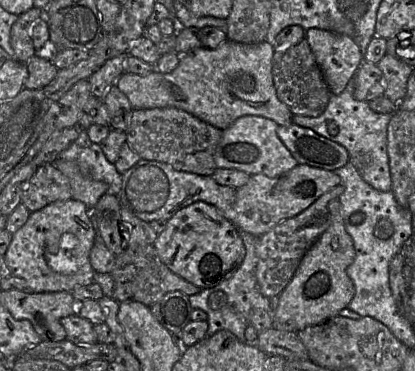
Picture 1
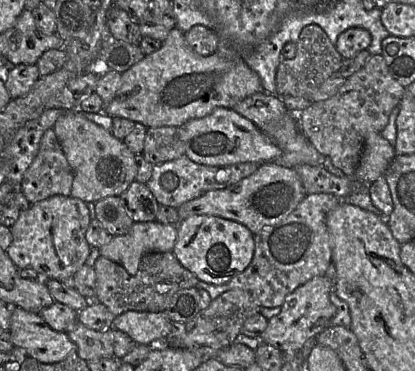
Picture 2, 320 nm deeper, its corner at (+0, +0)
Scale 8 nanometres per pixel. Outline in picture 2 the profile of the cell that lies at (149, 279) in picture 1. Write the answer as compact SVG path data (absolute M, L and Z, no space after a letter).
M173 251L146 254L135 275L102 255L97 258L93 268L96 273L95 301L105 305L115 316L127 311L163 312L177 291L196 287L199 281L194 273L179 262Z

